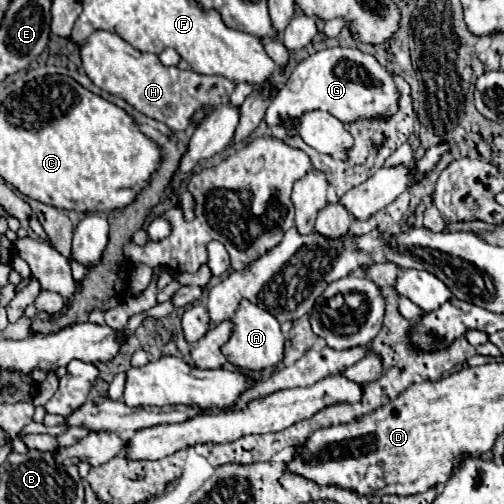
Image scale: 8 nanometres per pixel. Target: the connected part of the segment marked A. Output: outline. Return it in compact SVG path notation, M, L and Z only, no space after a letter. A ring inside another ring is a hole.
M242 300L240 306L236 308L236 312L228 318L232 322L232 336L228 338L228 342L222 346L222 354L226 356L228 362L232 362L234 366L242 368L242 370L264 370L268 366L274 366L282 360L282 352L284 352L284 334L280 330L278 320L262 310L256 308L256 304L252 304L250 300Z

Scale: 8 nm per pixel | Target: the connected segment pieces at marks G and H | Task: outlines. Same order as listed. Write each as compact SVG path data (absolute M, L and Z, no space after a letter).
M324 48L302 60L292 70L286 84L270 102L264 122L276 126L284 120L298 118L306 110L324 110L342 122L352 122L356 118L390 116L398 110L396 102L398 92L392 74L384 70L374 56L362 54L358 48Z
M108 30L92 32L88 40L78 46L78 52L82 58L82 66L94 86L126 100L138 112L164 122L174 132L186 130L190 124L190 116L200 106L226 104L234 90L234 84L224 76L202 76L176 68L176 74L172 78L168 66L164 66L156 54L142 54L128 42L124 42L118 34Z

